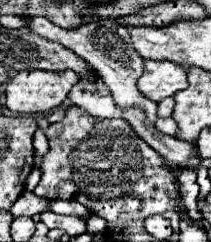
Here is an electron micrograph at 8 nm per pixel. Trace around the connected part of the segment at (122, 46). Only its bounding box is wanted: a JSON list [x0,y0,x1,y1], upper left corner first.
[29,17,157,123]

